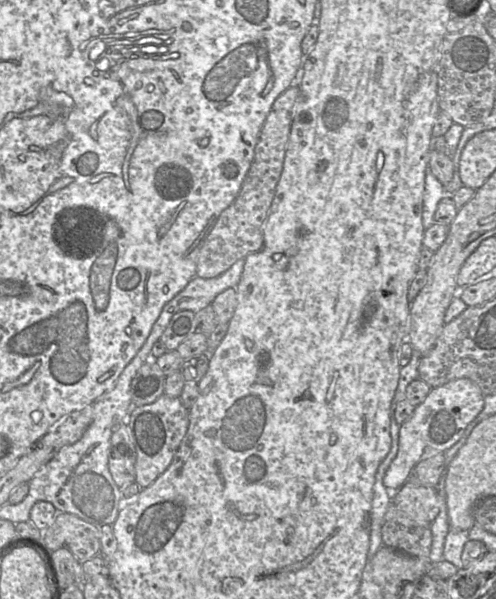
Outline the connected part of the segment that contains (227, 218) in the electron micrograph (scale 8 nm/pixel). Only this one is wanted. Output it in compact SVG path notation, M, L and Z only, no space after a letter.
M294 83L273 103L261 129L253 161L236 199L221 212L202 243L196 261L197 276L214 278L228 270L237 260L245 259L250 253L262 248L264 225L283 170L293 107L298 95L299 85Z

